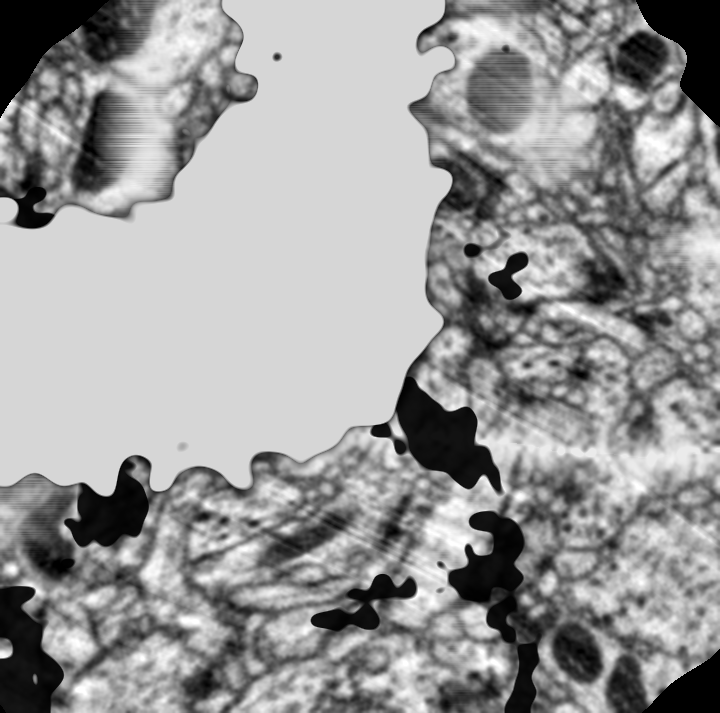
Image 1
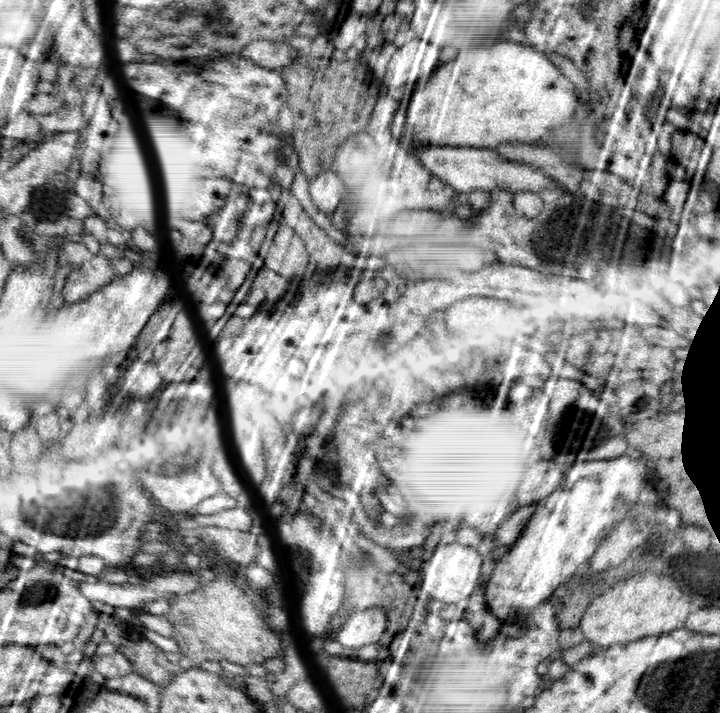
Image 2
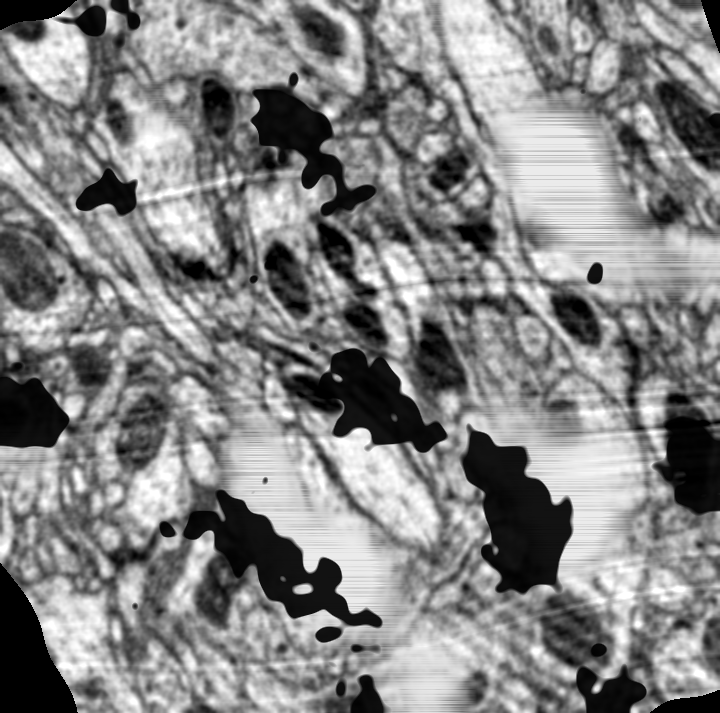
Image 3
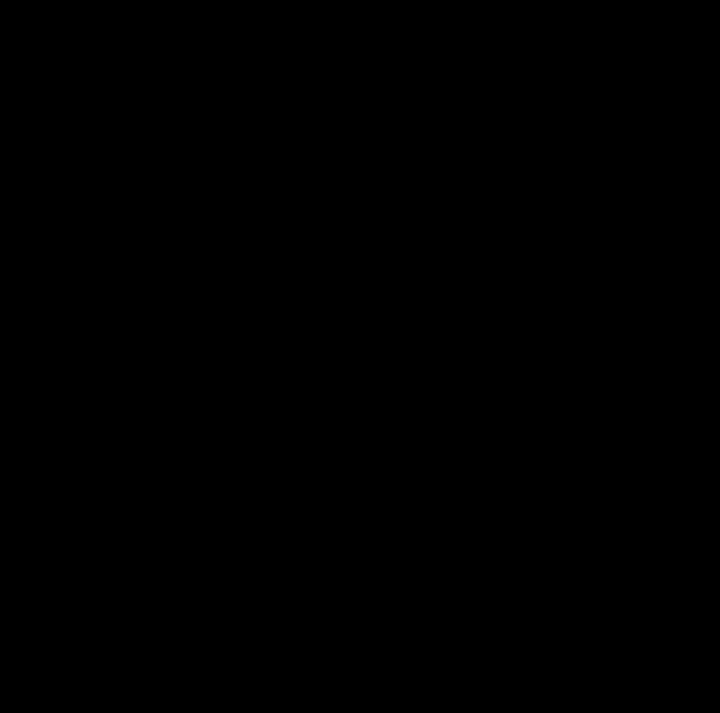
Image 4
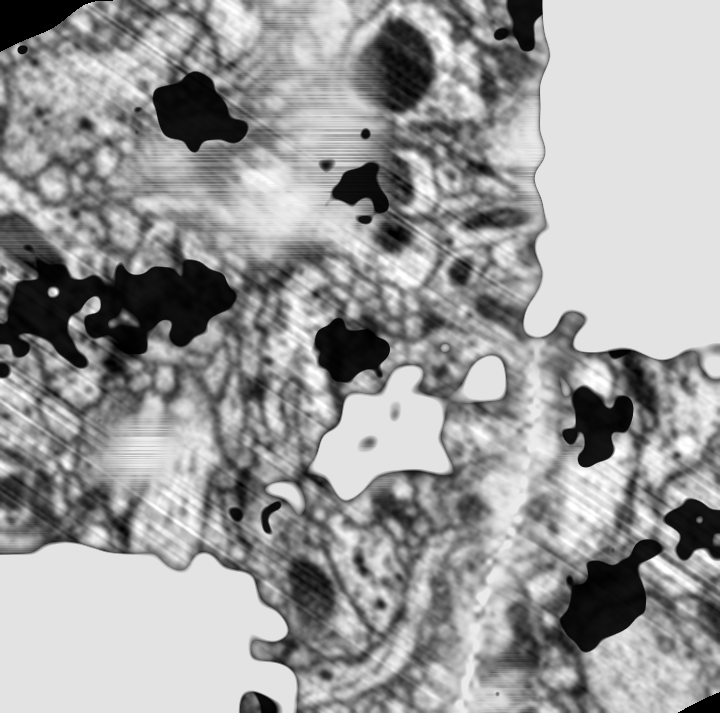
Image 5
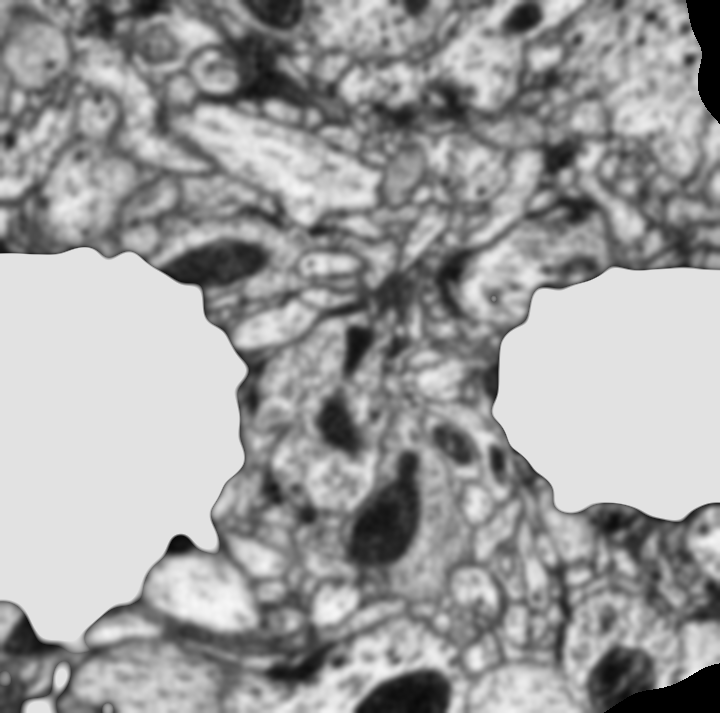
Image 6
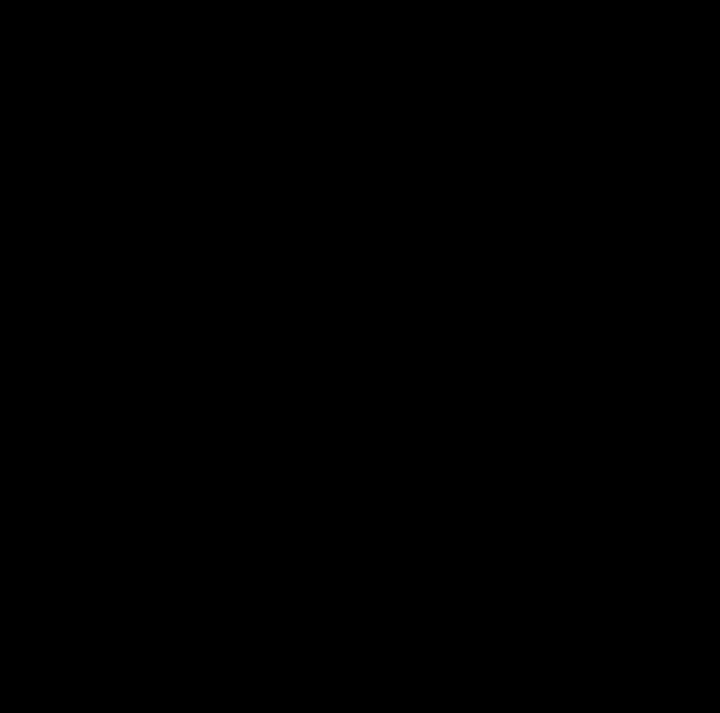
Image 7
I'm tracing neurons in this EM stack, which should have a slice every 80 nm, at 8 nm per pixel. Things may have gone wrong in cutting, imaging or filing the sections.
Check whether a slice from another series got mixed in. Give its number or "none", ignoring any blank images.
3

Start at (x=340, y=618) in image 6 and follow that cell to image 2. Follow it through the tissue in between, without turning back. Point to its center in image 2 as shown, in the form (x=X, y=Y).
(x=451, y=573)

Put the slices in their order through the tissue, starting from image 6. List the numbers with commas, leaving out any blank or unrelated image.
6, 1, 5, 2

